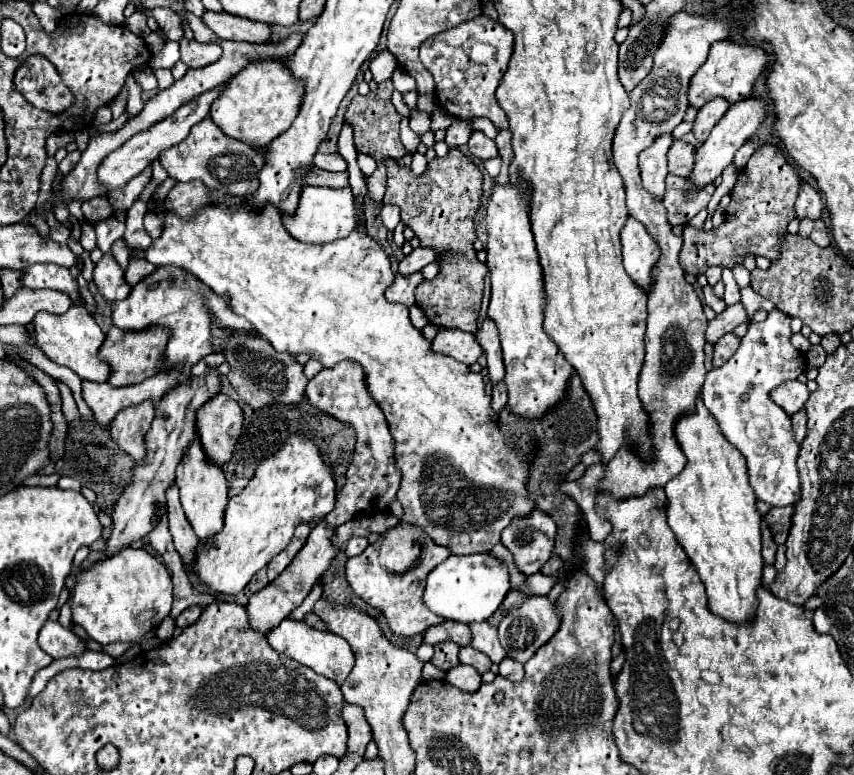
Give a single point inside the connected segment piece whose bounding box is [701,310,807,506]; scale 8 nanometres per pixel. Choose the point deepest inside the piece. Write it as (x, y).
(737, 394)

